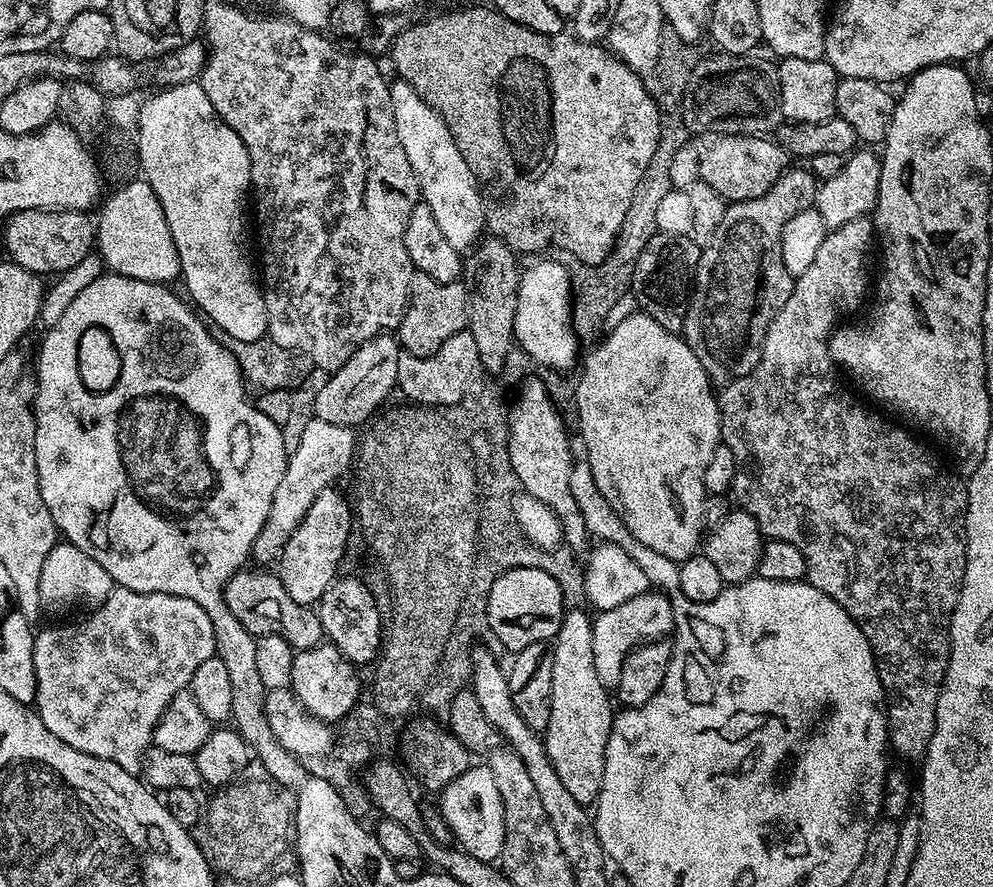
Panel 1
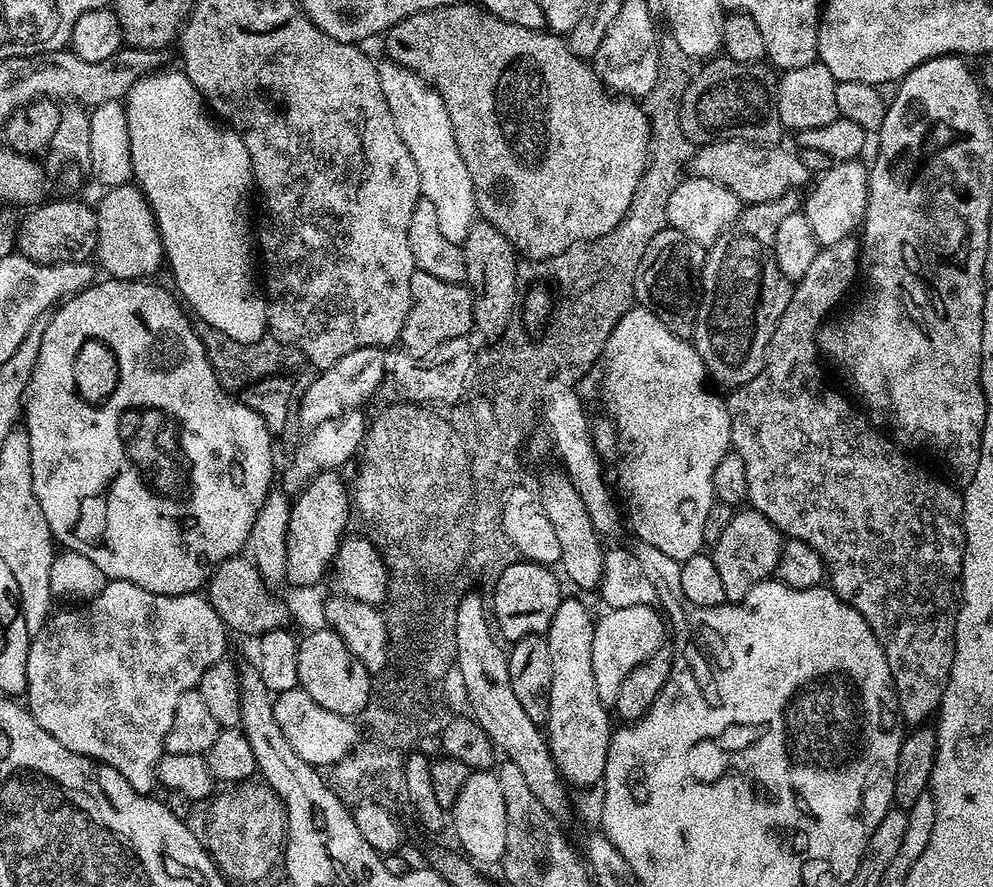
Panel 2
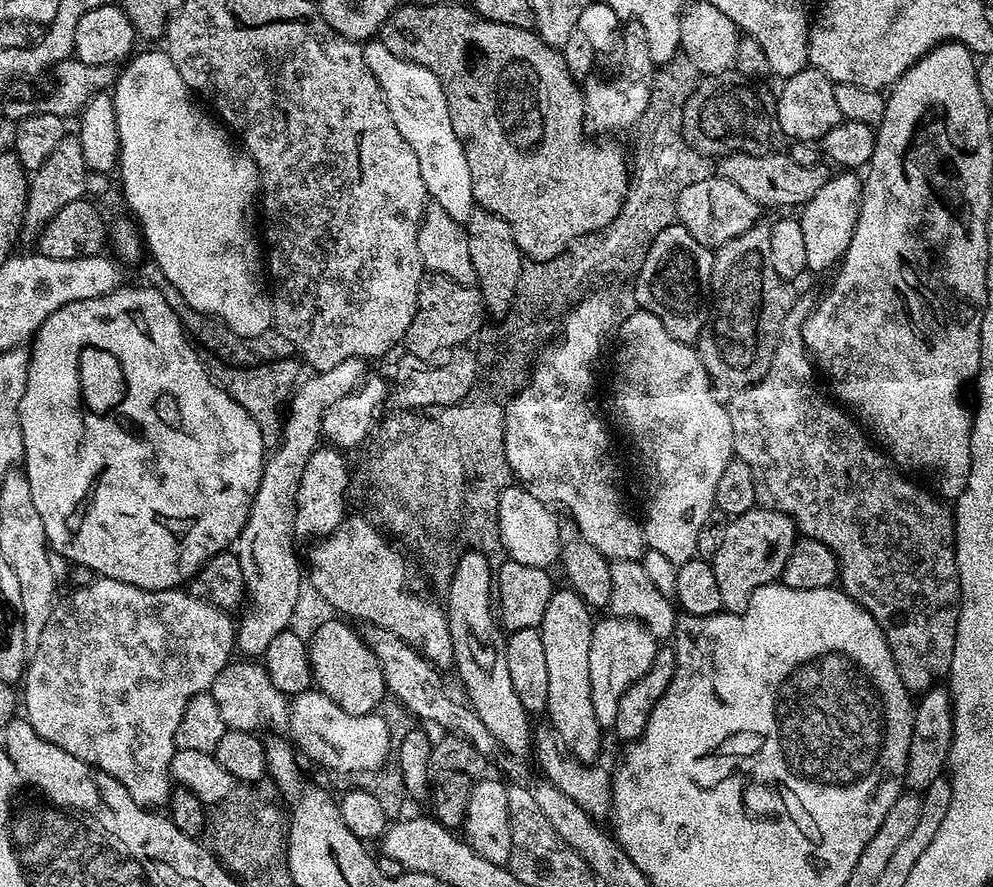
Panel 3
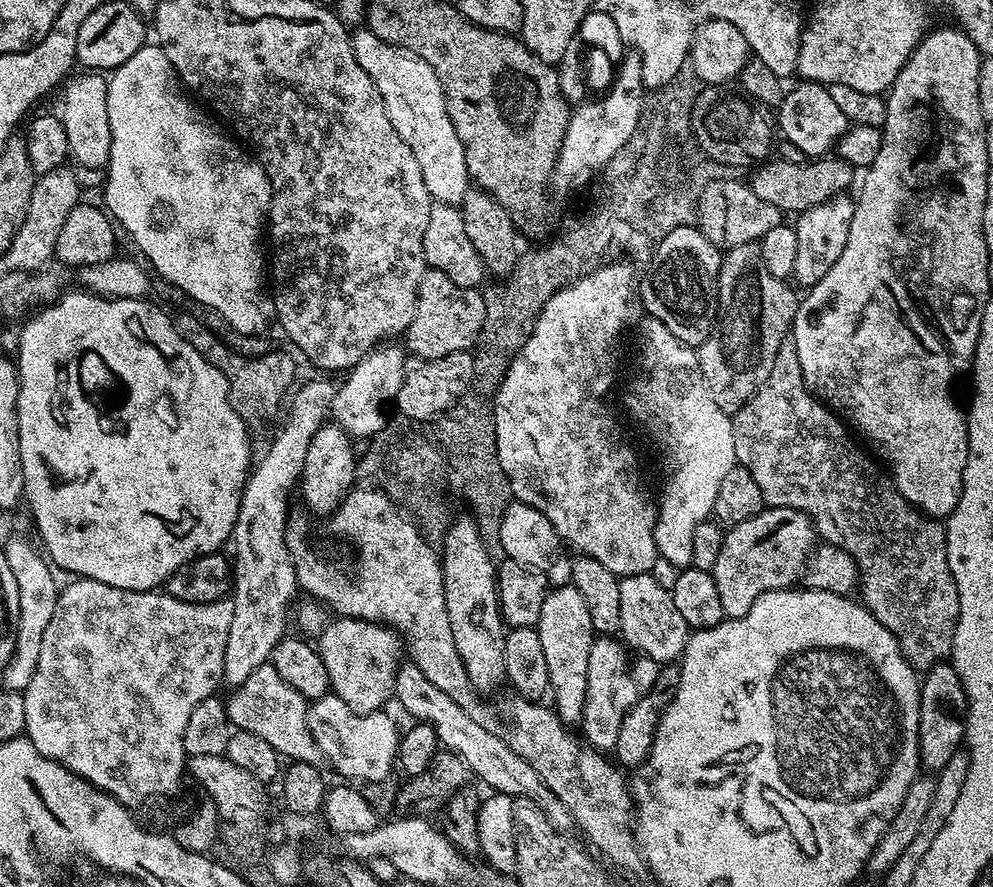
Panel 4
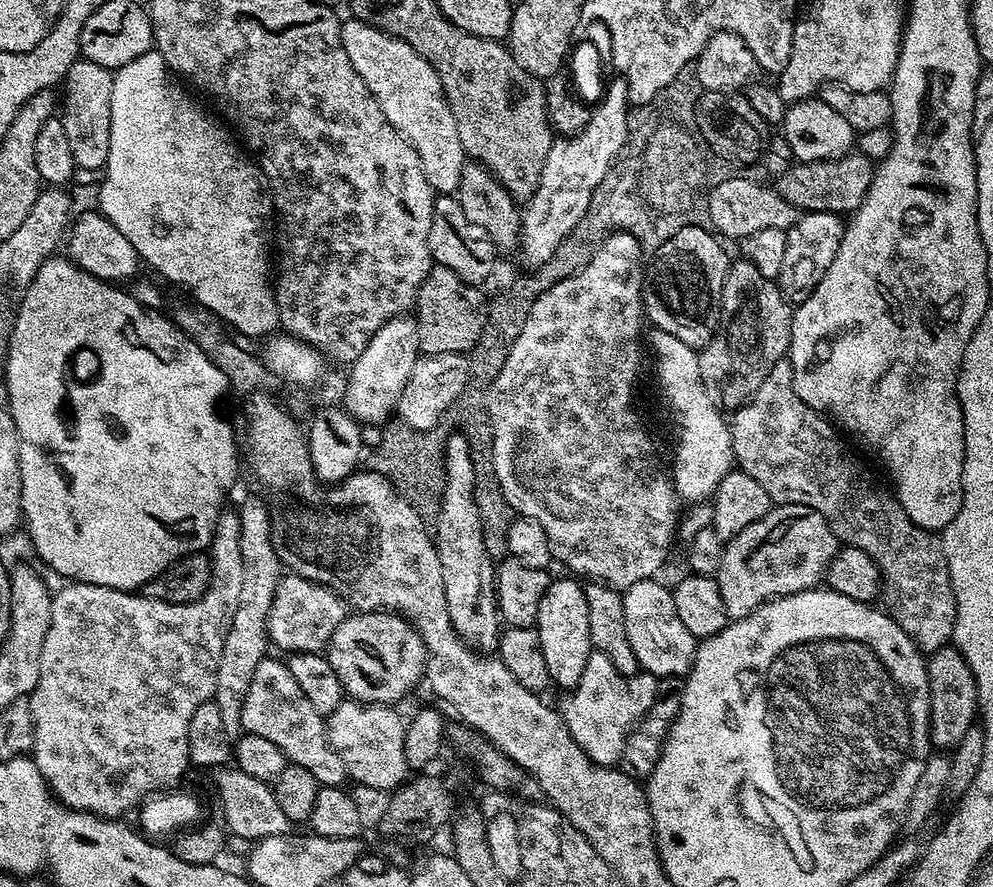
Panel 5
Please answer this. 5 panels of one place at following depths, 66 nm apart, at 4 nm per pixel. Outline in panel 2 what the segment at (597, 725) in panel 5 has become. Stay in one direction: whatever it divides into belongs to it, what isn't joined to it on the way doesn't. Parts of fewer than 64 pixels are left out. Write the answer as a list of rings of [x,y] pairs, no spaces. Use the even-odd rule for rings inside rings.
[[[653,605],[622,606],[609,608],[604,617],[596,620],[594,630],[594,682],[598,686],[598,698],[606,705],[615,705],[618,690],[634,666],[646,662],[654,650],[662,647],[666,640],[666,621]],[[665,636],[665,640],[664,640]]]

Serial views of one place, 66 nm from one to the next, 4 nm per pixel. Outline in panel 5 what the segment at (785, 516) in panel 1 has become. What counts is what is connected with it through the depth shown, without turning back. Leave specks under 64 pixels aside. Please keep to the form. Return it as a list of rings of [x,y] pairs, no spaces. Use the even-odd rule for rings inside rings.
[[[785,358],[774,362],[774,370],[770,370],[770,374],[766,374],[766,382],[762,382],[762,386],[758,386],[755,396],[753,396],[744,407],[737,408],[735,412],[731,413],[730,427],[732,430],[732,454],[739,471],[750,474],[750,478],[762,482],[762,486],[766,486],[766,494],[770,494],[773,505],[797,504],[798,506],[810,506],[814,510],[818,510],[818,514],[822,514],[822,518],[826,518],[830,530],[836,536],[836,539],[840,541],[841,545],[857,548],[858,550],[866,550],[866,554],[870,554],[870,558],[874,558],[882,581],[882,600],[888,603],[888,605],[886,605],[886,611],[894,622],[898,622],[898,626],[902,626],[902,630],[906,630],[906,634],[910,639],[920,647],[921,653],[934,653],[940,648],[945,647],[945,645],[951,641],[952,631],[956,625],[956,599],[954,598],[954,590],[950,582],[950,574],[948,573],[948,563],[946,562],[946,554],[944,553],[943,539],[941,539],[937,533],[929,532],[927,528],[915,524],[906,514],[906,510],[900,505],[900,501],[896,499],[895,495],[893,495],[889,489],[887,492],[887,490],[864,469],[863,462],[860,461],[854,453],[848,452],[847,446],[844,445],[843,438],[845,439],[845,437],[837,431],[833,421],[829,420],[827,416],[814,411],[810,406],[806,406],[806,402],[802,402],[802,398],[798,398],[798,394],[794,394],[792,363],[789,360]]]

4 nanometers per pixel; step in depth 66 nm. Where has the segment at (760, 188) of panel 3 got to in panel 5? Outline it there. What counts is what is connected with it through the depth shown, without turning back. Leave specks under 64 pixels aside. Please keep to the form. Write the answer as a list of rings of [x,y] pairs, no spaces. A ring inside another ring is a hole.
[[[849,154],[840,160],[823,160],[809,164],[793,163],[780,176],[780,181],[774,184],[777,192],[801,213],[805,212],[834,212],[851,214],[866,198],[870,190],[873,161],[859,154]]]

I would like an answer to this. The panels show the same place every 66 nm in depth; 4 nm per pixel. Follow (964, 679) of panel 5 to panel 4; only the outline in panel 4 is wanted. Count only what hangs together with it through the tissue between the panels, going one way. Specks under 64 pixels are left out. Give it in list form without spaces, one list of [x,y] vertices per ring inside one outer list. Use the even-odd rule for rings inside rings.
[[[941,662],[923,673],[920,682],[920,710],[918,712],[918,746],[920,766],[925,773],[937,774],[956,752],[965,747],[964,717],[968,714],[968,699],[962,678],[951,662]]]

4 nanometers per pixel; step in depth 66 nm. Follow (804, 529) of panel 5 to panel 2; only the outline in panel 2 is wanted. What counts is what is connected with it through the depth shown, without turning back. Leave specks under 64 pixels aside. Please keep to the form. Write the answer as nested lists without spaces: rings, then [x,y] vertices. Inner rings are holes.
[[[751,506],[740,511],[732,515],[730,524],[722,530],[722,536],[710,548],[728,602],[743,601],[744,595],[755,584],[760,584],[775,573],[782,543],[782,534],[765,516],[758,514]]]

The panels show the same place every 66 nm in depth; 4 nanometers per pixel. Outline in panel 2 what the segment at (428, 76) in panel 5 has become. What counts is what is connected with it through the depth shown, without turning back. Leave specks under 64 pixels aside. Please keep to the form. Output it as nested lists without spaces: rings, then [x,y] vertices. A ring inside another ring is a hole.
[[[381,63],[378,82],[382,82],[382,94],[390,106],[398,134],[402,142],[406,142],[406,150],[410,150],[414,166],[418,166],[423,199],[434,202],[442,234],[446,234],[450,242],[463,245],[466,234],[470,234],[478,219],[478,213],[470,170],[466,170],[466,162],[462,162],[462,154],[454,138],[454,126],[450,126],[450,114],[446,114],[442,98],[432,85],[400,64]]]

